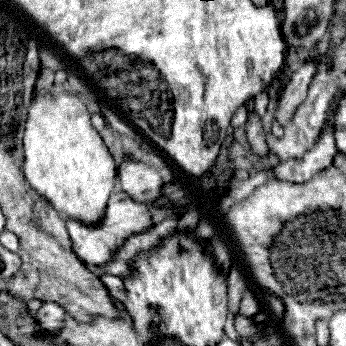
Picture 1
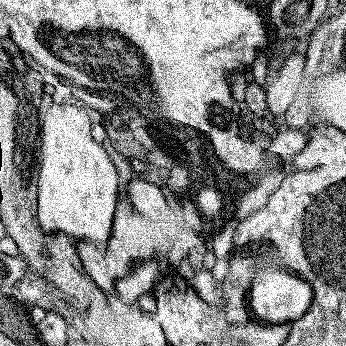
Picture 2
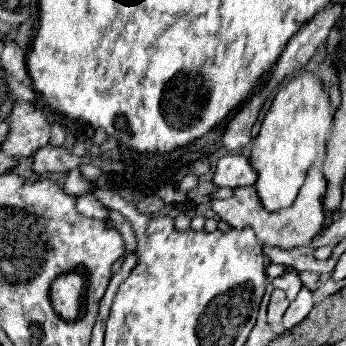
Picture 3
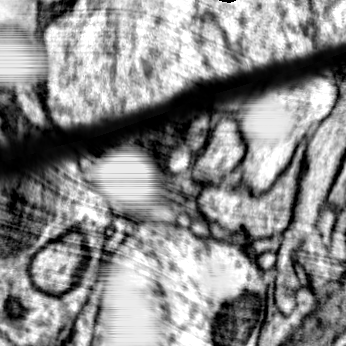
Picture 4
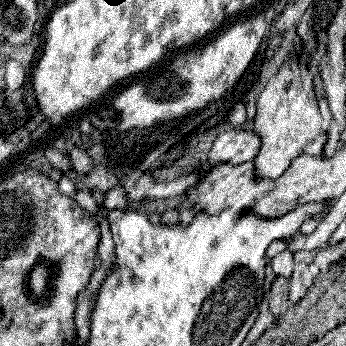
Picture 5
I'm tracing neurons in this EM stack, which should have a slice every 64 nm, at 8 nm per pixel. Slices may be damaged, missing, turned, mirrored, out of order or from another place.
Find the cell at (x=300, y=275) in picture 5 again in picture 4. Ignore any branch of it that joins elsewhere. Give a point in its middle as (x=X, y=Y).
(x=305, y=301)

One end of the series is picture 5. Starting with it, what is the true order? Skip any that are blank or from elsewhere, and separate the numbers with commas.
5, 3, 4, 1, 2

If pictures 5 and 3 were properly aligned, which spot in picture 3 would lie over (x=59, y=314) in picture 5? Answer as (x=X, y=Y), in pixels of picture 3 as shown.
(x=79, y=325)

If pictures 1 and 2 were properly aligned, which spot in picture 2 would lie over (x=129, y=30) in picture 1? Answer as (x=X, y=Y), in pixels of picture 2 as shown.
(x=124, y=11)

